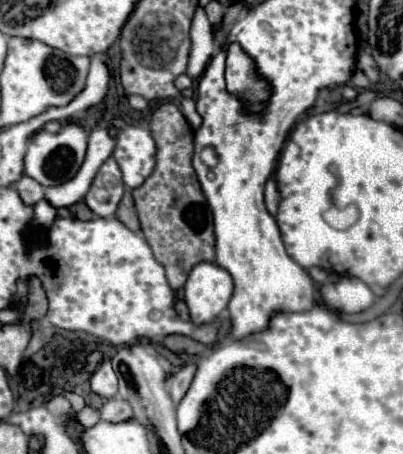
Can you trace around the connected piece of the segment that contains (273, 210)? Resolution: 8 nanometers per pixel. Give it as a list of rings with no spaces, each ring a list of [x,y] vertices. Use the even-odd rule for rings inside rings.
[[[271,178],[271,180],[267,182],[267,186],[265,186],[265,206],[267,206],[267,210],[269,210],[269,214],[271,214],[271,216],[275,216],[275,214],[277,214],[279,200],[281,200],[281,196],[279,196],[277,184],[275,184],[275,180]]]

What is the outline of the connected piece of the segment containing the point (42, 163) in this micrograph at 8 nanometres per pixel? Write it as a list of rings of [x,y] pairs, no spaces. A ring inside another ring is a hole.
[[[67,124],[57,134],[39,130],[29,140],[29,148],[25,154],[25,176],[37,180],[43,188],[63,184],[63,182],[71,180],[71,176],[75,176],[75,172],[79,172],[79,168],[85,160],[85,152],[87,152],[87,134],[77,124]]]

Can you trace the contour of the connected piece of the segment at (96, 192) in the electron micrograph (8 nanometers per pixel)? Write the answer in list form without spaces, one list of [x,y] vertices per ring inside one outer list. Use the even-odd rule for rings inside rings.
[[[109,156],[99,168],[99,172],[95,174],[95,180],[85,196],[85,202],[101,218],[115,216],[115,210],[123,196],[123,188],[125,186],[121,180],[121,170],[115,158]]]

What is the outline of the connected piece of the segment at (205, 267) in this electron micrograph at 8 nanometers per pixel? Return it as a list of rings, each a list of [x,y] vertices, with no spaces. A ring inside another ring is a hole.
[[[197,264],[185,284],[185,304],[193,324],[213,322],[229,304],[233,278],[217,264]]]

